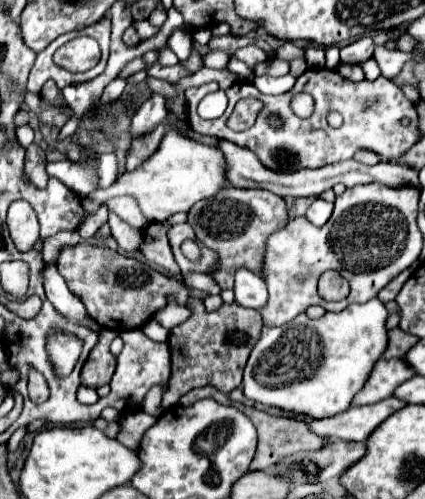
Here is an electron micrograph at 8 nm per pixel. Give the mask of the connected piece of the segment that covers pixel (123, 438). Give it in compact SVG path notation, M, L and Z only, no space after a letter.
M133 411L127 415L121 415L119 419L119 433L117 433L117 441L121 441L121 445L137 451L141 445L141 437L145 435L145 431L149 427L155 425L155 417L147 415L145 411Z

